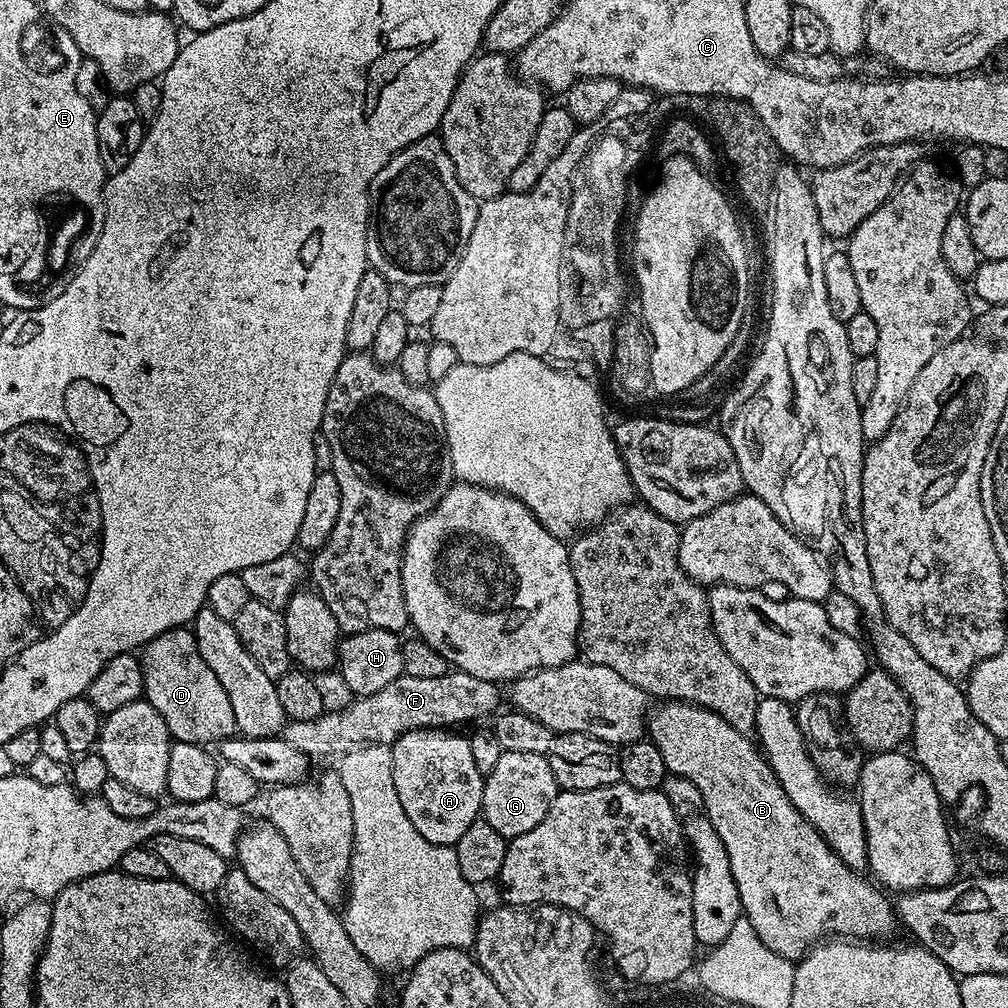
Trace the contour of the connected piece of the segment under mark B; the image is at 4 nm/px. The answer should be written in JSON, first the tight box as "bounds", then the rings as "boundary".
{"bounds":[647,702,898,962],"boundary":[[[664,702],[659,706],[661,708],[657,712],[655,709],[647,719],[647,739],[658,746],[669,773],[689,780],[704,799],[703,811],[714,830],[718,830],[722,846],[726,846],[743,915],[750,926],[754,926],[758,938],[762,938],[774,954],[783,960],[799,962],[817,942],[825,938],[837,936],[855,938],[860,942],[884,942],[889,939],[887,936],[895,934],[898,917],[893,901],[888,901],[875,883],[863,880],[859,871],[846,866],[814,825],[802,818],[786,790],[782,790],[763,752],[745,733],[734,730],[730,722],[710,710],[699,708],[697,704]]]}

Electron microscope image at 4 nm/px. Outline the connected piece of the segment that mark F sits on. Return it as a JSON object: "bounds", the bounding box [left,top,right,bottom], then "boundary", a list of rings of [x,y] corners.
{"bounds":[282,670,501,758],"boundary":[[[450,670],[446,674],[442,674],[442,678],[414,678],[402,675],[394,678],[394,682],[390,682],[390,686],[382,686],[382,690],[378,690],[374,694],[353,699],[352,703],[340,712],[325,712],[323,716],[313,720],[294,720],[285,723],[282,738],[290,746],[294,746],[294,750],[302,750],[309,758],[332,756],[335,752],[345,754],[361,745],[385,744],[391,746],[399,736],[410,730],[419,728],[451,729],[456,726],[452,724],[468,724],[471,720],[482,719],[483,716],[490,715],[489,717],[491,717],[501,707],[501,705],[499,706],[500,688],[501,685],[497,681],[474,678],[474,674],[466,674],[459,670]]]}

